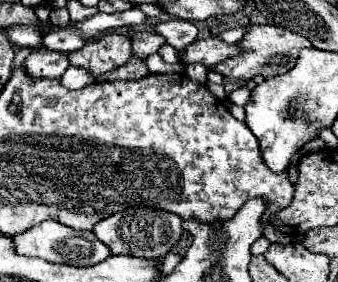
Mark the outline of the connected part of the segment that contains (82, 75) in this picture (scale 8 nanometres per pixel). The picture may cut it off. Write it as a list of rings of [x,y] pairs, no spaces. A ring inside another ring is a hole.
[[[69,67],[59,81],[65,89],[81,89],[81,87],[93,83],[93,79],[85,71],[79,71],[79,67]]]

